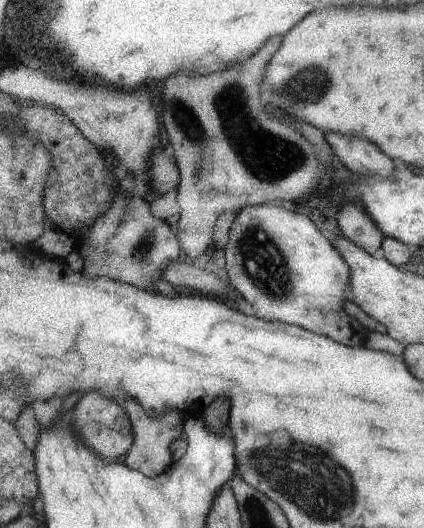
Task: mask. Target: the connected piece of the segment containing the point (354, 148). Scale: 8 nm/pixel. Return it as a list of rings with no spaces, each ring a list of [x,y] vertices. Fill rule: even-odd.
[[[326,132],[325,138],[349,171],[365,176],[395,177],[393,160],[371,140],[338,132]]]

